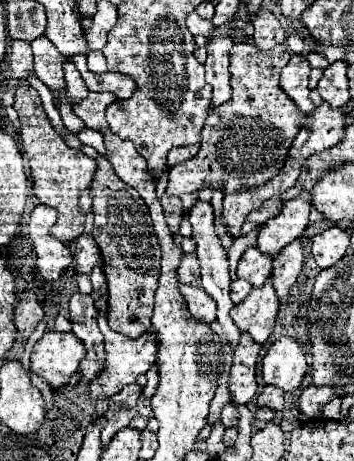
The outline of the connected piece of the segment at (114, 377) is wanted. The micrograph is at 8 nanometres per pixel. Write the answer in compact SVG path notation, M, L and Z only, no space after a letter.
M105 316L97 318L99 330L105 336L105 354L107 354L107 366L105 370L89 384L89 394L93 400L105 400L113 394L117 394L123 386L135 382L139 374L145 374L155 362L157 362L157 344L151 334L143 334L139 338L127 338L117 332L113 332L105 320Z

